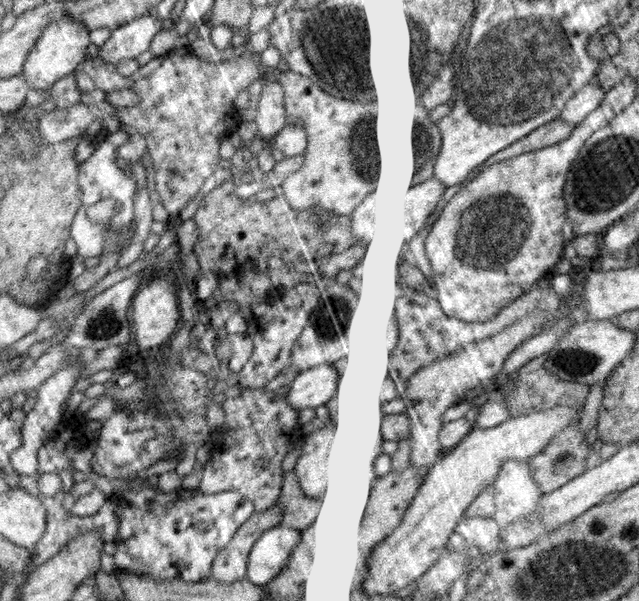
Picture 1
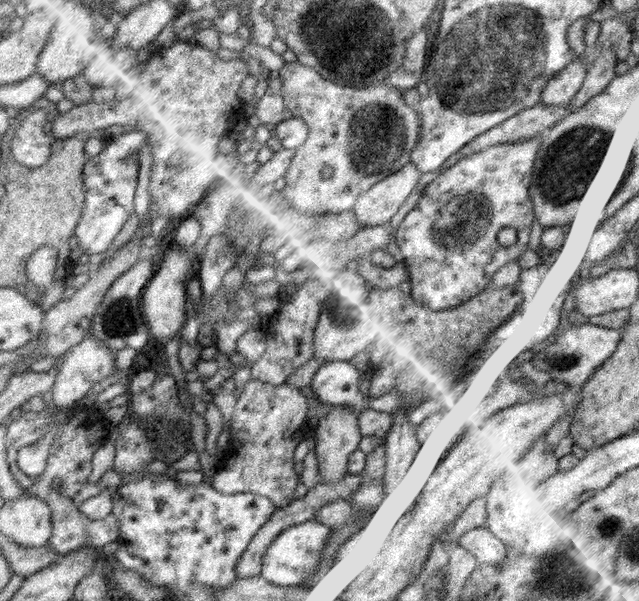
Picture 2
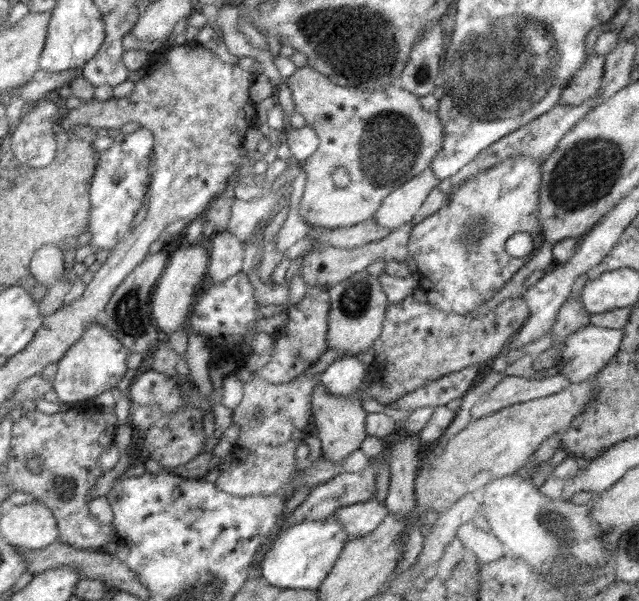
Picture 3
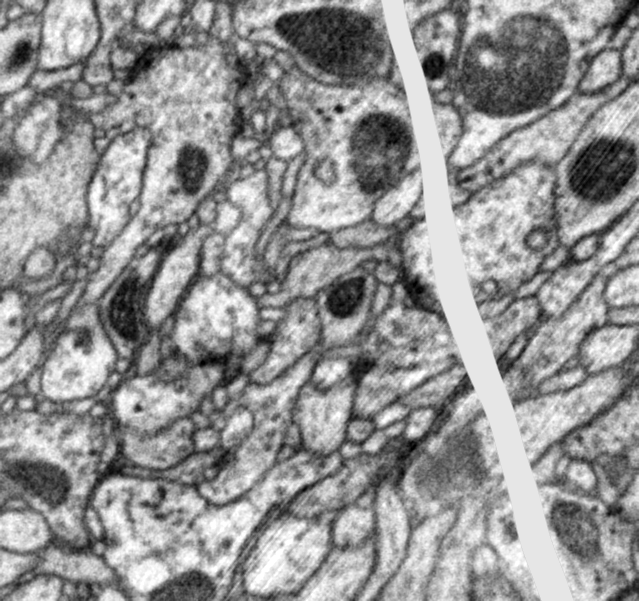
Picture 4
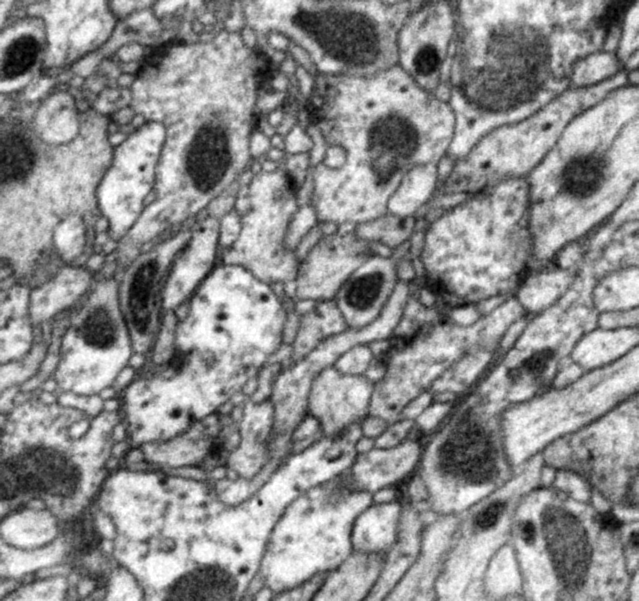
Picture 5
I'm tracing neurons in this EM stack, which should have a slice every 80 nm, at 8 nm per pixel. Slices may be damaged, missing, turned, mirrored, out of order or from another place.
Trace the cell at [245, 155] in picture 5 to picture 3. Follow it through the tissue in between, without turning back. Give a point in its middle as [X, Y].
[198, 108]

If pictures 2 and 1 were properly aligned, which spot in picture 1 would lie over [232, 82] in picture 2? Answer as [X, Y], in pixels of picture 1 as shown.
[229, 88]

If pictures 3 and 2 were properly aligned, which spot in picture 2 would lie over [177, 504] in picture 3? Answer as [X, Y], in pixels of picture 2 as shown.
[173, 503]

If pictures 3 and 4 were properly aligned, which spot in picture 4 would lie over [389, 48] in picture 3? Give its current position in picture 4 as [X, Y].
[379, 51]

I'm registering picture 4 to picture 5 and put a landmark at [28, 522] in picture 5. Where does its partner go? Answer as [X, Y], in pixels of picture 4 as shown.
[19, 524]

